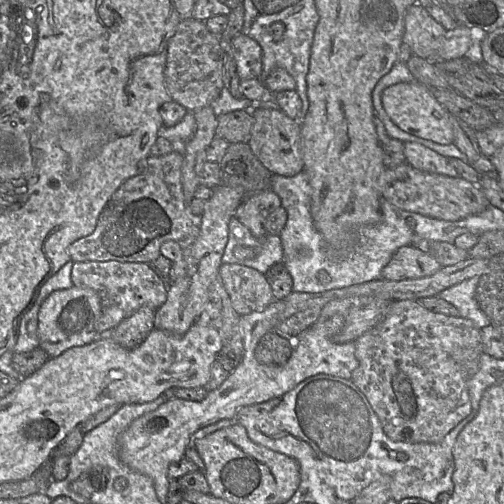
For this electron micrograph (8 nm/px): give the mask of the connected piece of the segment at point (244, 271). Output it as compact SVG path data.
M222 264L219 275L231 305L239 316L263 311L275 300L266 275L253 268Z

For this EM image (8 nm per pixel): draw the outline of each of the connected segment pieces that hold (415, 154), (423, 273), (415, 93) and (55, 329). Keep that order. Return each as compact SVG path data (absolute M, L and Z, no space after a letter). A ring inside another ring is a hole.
M404 142L404 153L406 162L415 169L449 177L458 177L458 172L450 165L448 158L419 143Z
M402 246L382 269L381 278L388 281L402 281L431 276L442 266L429 254L415 246Z
M417 81L391 85L382 92L382 105L392 122L401 130L442 145L453 143L451 116L454 115L435 99L425 85Z
M72 286L69 289L52 292L42 303L38 314L39 347L48 354L49 358L55 358L72 347L93 342L98 336L95 323L100 314L100 298L93 289Z

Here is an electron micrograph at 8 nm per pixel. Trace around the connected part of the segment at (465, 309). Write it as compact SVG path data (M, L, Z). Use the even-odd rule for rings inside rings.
M474 276L443 290L437 296L454 305L461 317L470 319L477 328L482 329L490 324L490 319L480 309L475 297L478 282L479 276Z

